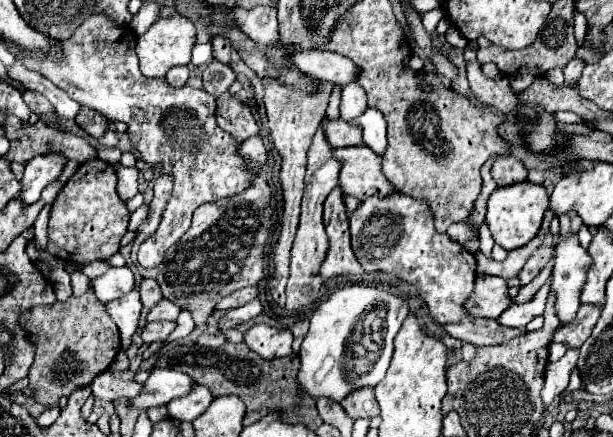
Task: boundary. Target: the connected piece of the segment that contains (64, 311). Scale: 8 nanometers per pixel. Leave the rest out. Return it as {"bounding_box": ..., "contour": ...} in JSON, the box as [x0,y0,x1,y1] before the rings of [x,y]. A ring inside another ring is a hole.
{"bounding_box":[20,288,120,406],"contour":[[[92,288],[86,294],[82,294],[80,298],[70,296],[66,302],[56,302],[56,304],[46,306],[46,308],[36,306],[36,308],[24,312],[20,316],[20,326],[26,330],[26,334],[32,338],[32,342],[36,346],[36,358],[34,358],[32,368],[30,368],[28,380],[30,380],[30,388],[34,390],[34,400],[44,404],[44,406],[58,406],[58,400],[62,396],[70,396],[70,392],[74,392],[76,388],[92,384],[92,380],[100,372],[110,368],[114,356],[120,352],[118,328],[110,320],[110,316],[106,316],[106,308],[94,296]]]}

